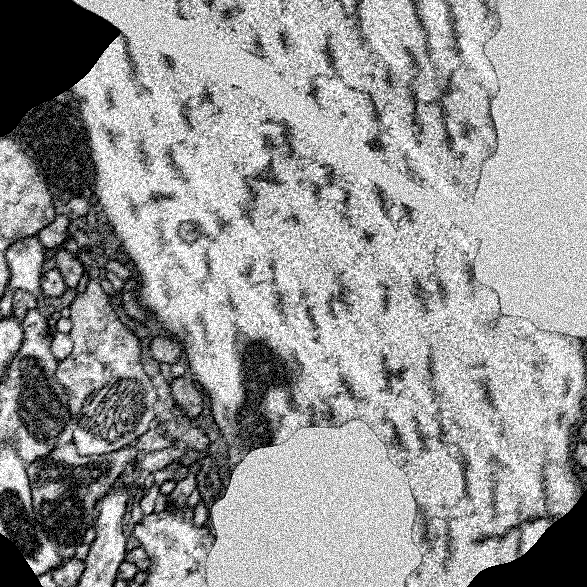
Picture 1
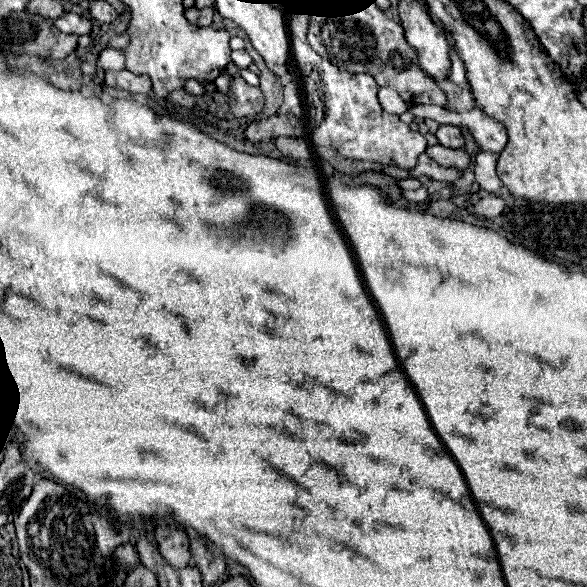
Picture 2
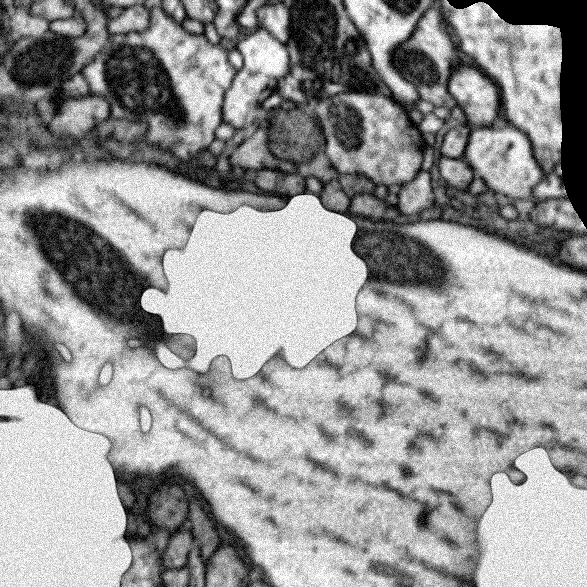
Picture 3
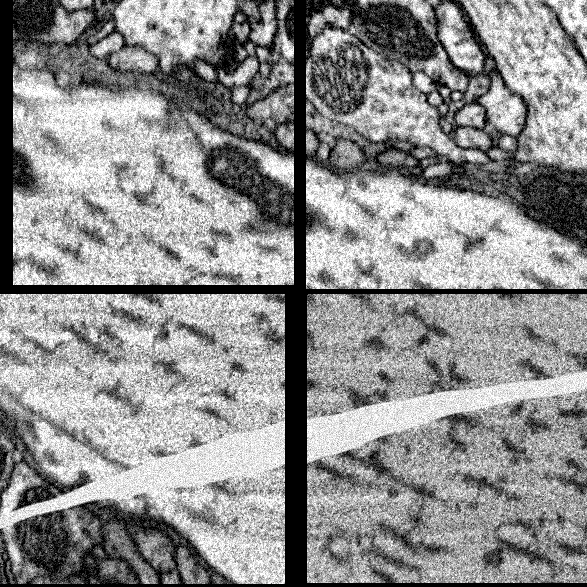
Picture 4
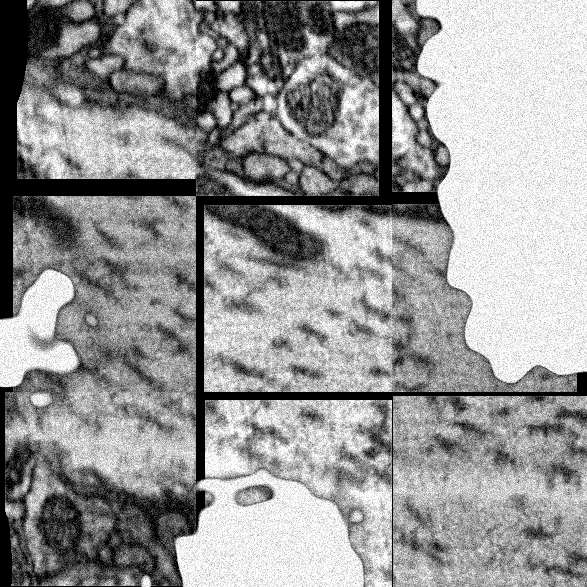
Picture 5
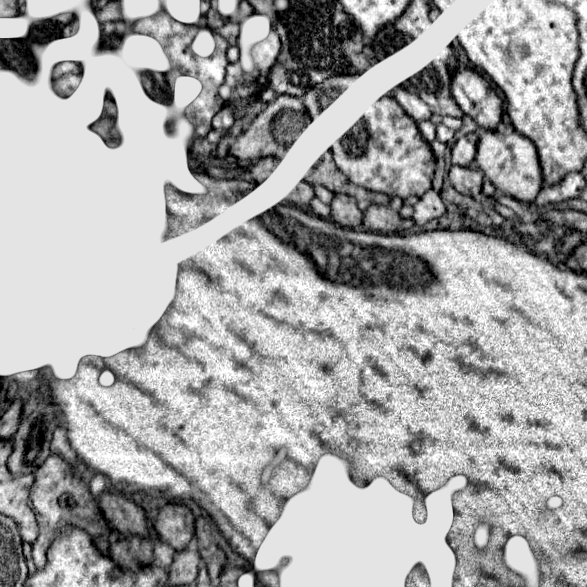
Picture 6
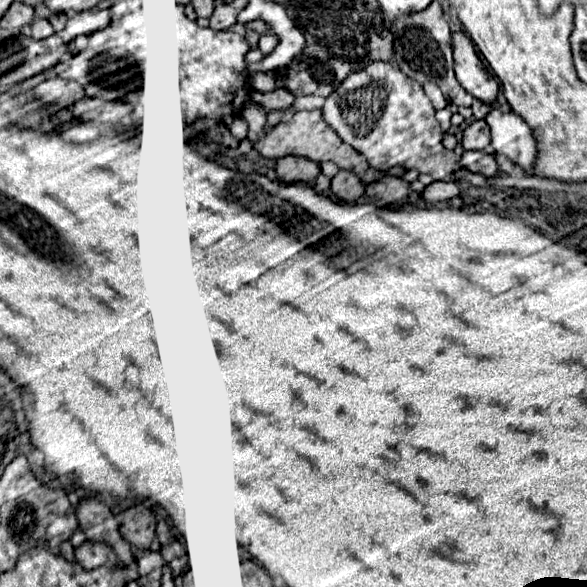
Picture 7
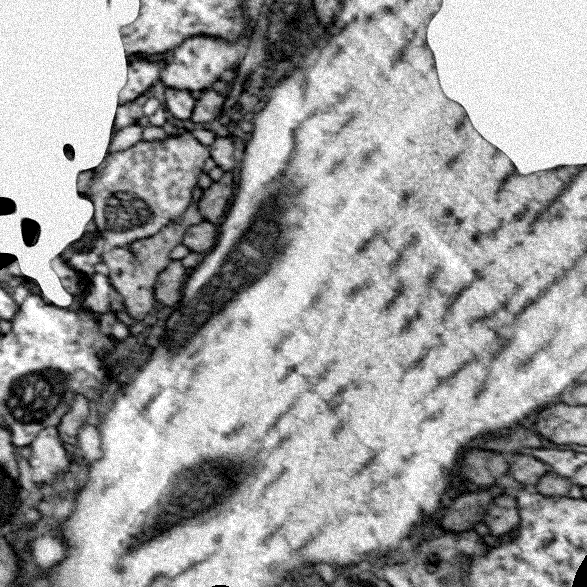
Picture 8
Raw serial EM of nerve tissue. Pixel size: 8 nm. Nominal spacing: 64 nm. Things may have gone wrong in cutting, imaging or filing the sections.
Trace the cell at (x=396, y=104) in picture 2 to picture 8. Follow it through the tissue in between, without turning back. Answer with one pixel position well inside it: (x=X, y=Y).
(x=128, y=135)

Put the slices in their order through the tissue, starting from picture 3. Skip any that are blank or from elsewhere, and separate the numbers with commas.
3, 6, 8, 7, 5, 4, 1, 2

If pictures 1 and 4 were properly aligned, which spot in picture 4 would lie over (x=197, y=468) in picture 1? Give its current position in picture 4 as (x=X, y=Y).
(x=237, y=90)

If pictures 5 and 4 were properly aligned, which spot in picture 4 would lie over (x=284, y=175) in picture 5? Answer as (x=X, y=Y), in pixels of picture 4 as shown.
(x=312, y=154)

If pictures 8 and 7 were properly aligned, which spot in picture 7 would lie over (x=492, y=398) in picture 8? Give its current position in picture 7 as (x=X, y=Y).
(x=255, y=508)

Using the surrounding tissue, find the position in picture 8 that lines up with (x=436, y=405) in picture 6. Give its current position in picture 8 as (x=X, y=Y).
(x=434, y=180)

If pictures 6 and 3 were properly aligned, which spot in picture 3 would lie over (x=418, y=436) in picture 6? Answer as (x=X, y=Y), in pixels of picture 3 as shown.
(x=412, y=427)

